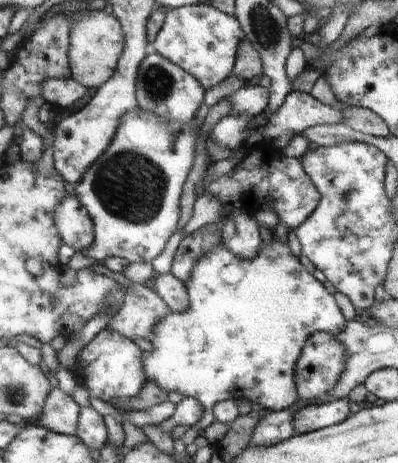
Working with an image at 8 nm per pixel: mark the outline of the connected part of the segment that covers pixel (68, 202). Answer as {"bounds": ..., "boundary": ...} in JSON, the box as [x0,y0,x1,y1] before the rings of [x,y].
{"bounds":[56,194,96,251],"boundary":[[[68,194],[56,208],[56,224],[67,244],[76,251],[88,250],[96,242],[93,216],[78,194]]]}

